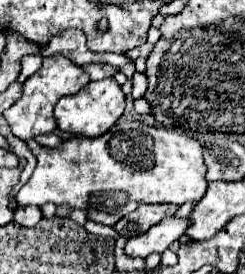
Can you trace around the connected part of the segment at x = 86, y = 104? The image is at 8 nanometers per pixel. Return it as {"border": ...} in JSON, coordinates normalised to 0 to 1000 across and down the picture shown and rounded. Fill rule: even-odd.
{"border":[[[445,281],[420,296],[363,296],[322,339],[249,354],[224,383],[224,442],[233,464],[265,485],[331,500],[404,500],[412,485],[461,464],[461,449],[502,420],[502,405],[510,405],[510,347],[494,332],[494,310]]]}

